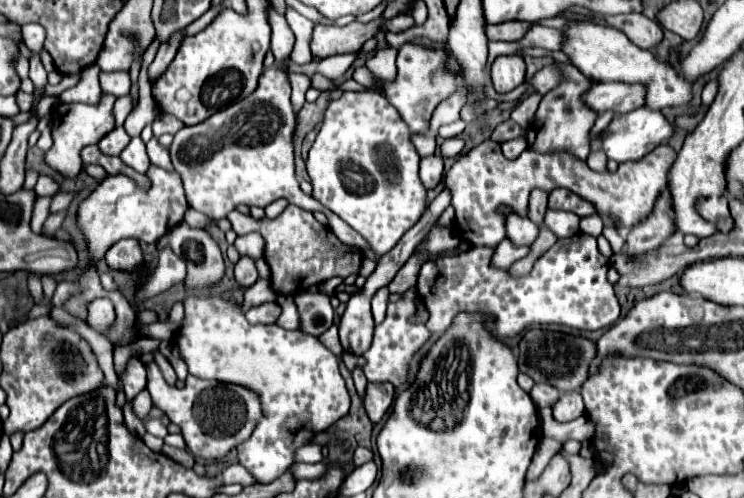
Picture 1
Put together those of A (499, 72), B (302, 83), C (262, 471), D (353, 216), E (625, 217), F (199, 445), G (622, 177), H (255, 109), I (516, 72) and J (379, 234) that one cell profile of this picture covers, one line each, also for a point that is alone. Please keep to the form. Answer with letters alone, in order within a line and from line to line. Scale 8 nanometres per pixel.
A I
B
C
D J
E G
F
H

